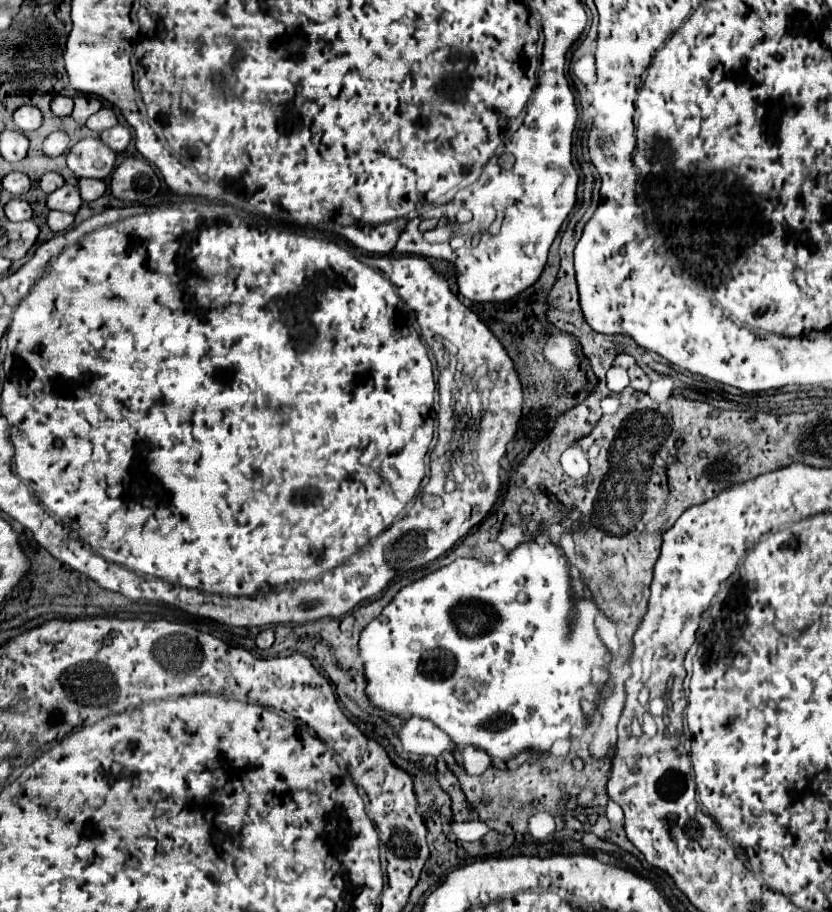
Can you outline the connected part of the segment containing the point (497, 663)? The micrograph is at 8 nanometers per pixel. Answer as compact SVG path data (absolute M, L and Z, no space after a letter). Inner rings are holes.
M525 540L521 542L517 548L513 548L501 564L492 561L475 560L475 558L457 558L455 562L407 584L405 588L401 588L397 592L397 596L383 608L383 612L371 620L359 638L359 656L363 660L363 672L365 672L365 696L369 700L369 704L373 708L379 708L391 716L399 716L399 718L423 718L433 722L437 728L441 728L451 742L455 744L455 748L465 748L465 746L473 746L473 748L481 748L483 752L487 752L491 756L491 760L499 760L505 764L515 758L521 752L537 752L537 754L545 754L551 750L553 742L559 738L571 738L571 728L579 726L585 728L589 724L589 716L583 712L581 708L581 700L589 700L593 706L597 706L599 696L601 696L601 688L597 688L591 680L591 670L599 668L599 670L607 670L607 646L601 642L599 638L599 630L595 626L595 618L601 612L599 606L595 604L593 596L575 596L573 594L573 580L575 576L571 574L571 566L567 564L567 558L561 554L561 548L553 542L547 544L537 544L535 540ZM465 602L475 602L475 604L485 604L491 606L497 612L497 620L491 622L491 628L475 638L467 638L463 634L459 634L455 622L453 622L453 608Z

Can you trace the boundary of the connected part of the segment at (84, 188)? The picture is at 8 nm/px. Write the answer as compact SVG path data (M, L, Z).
M79 178L79 192L85 202L97 200L105 192L105 182L103 180L93 180L93 178Z

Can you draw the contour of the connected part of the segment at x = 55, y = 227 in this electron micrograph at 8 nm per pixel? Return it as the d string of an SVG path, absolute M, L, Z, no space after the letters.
M51 210L47 214L47 224L53 232L63 232L67 230L71 224L73 224L73 216L67 214L67 212L57 212L57 210Z

